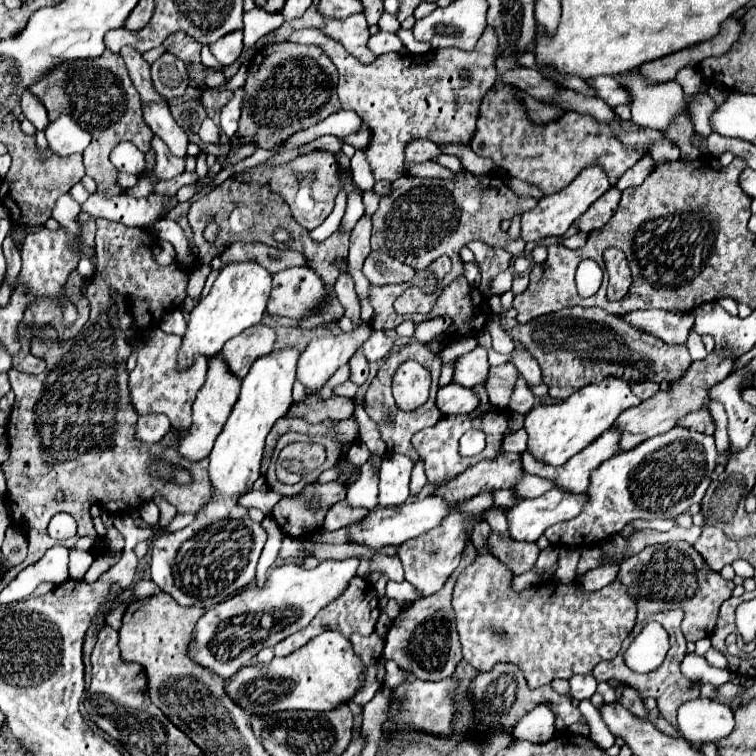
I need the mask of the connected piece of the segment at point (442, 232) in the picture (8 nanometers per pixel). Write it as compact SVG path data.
M461 171L457 173L457 181L445 181L403 173L397 181L391 183L391 193L381 197L379 209L371 217L375 227L371 231L371 249L383 251L417 271L427 269L441 255L449 255L455 263L455 277L459 277L463 275L463 259L459 251L469 241L479 239L491 247L505 249L513 257L521 255L525 241L511 241L509 245L509 235L501 229L501 219L513 219L513 215L525 213L537 203L537 199L515 195L507 187L505 179L495 175L475 177L469 171Z

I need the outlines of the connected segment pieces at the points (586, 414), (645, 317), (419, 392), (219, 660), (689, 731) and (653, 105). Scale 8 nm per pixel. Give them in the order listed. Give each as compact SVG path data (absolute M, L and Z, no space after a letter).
M609 377L609 379L603 379L601 383L581 387L579 391L575 391L571 397L563 401L537 405L525 415L525 429L529 433L527 449L537 459L549 465L563 465L583 447L593 443L605 429L609 429L625 409L639 405L639 401L641 399L631 393L627 381Z
M631 311L621 315L623 321L633 325L635 329L655 335L665 343L685 343L687 333L693 327L695 313L679 313L679 311Z
M405 361L393 377L393 397L401 409L415 409L427 401L431 375L415 361Z
M359 559L321 561L315 569L307 571L297 563L283 563L273 567L265 585L257 589L249 585L245 591L229 597L227 601L209 609L195 625L189 643L189 655L203 669L229 679L237 669L247 665L263 647L273 647L291 633L301 631L309 621L331 601L335 601L349 581L357 575Z
M699 697L679 707L677 727L689 743L701 745L727 737L733 731L735 721L733 711L727 705Z
M635 69L627 75L621 75L621 83L631 95L629 109L635 125L665 131L679 111L687 111L687 99L677 81L655 83L655 87L647 87L647 83L639 79L639 69Z

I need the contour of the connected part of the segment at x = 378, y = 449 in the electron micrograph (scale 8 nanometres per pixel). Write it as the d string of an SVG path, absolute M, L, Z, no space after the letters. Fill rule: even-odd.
M353 399L353 404L353 415L356 417L360 425L360 441L365 443L372 453L375 453L380 457L384 457L384 455L386 455L387 453L387 447L385 445L385 442L381 439L377 424L373 420L371 420L371 418L367 415L364 406L358 404L355 399Z

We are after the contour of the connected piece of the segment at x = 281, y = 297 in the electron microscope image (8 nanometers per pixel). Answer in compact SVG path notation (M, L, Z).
M291 267L279 273L273 273L273 289L267 301L267 313L285 315L285 317L303 321L303 319L309 319L311 313L319 313L321 307L327 303L327 299L329 295L325 291L325 285L315 275L315 271L311 271L309 267Z

